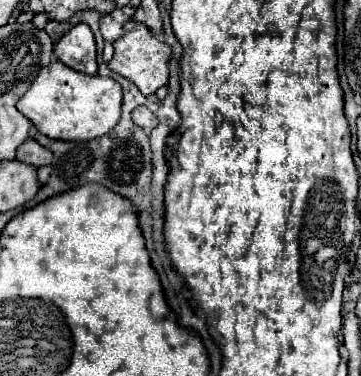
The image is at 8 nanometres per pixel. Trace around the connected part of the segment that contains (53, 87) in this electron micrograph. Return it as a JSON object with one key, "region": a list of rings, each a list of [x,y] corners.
{"region":[[[62,62],[46,66],[16,108],[46,136],[58,140],[92,140],[108,134],[120,120],[122,86],[112,78],[88,76],[76,72]]]}

